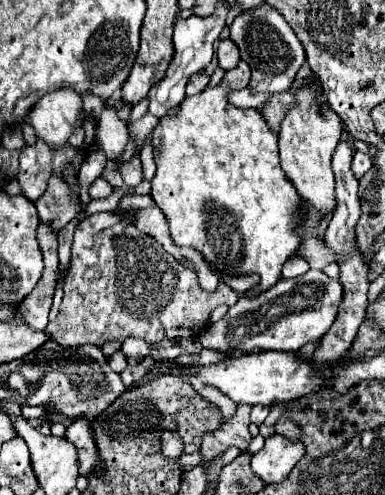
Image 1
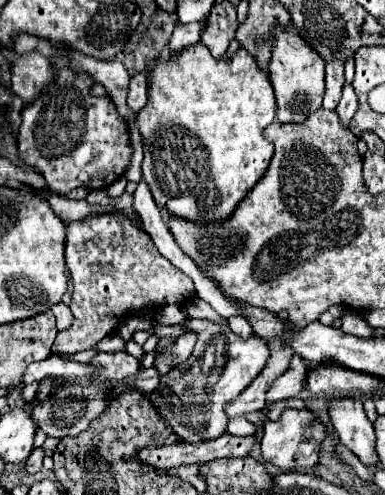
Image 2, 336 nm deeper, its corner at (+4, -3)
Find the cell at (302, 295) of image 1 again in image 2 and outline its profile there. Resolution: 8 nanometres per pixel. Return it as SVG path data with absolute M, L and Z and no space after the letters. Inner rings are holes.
M187 318L185 324L191 324L193 332L199 336L191 356L173 372L161 376L159 386L147 398L155 406L157 414L173 428L179 442L199 444L221 436L221 426L227 426L225 406L257 378L269 358L269 348L259 336L241 340L229 326L209 320Z

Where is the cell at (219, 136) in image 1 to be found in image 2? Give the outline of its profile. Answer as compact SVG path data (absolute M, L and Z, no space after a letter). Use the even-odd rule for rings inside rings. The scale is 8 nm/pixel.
M199 42L175 56L171 54L167 60L157 60L149 74L149 100L137 112L137 126L145 152L141 172L157 206L161 204L171 214L195 222L215 222L227 218L271 162L273 146L265 140L263 130L273 120L275 96L269 72L259 68L257 60L245 48L239 48L233 56L215 60ZM199 146L207 154L207 160L199 158Z

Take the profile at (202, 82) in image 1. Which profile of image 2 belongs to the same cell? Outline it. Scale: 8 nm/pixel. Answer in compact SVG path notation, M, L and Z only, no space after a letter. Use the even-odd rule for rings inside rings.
M201 22L177 24L175 30L173 30L173 36L169 40L169 50L171 52L181 52L183 48L197 44L199 38L201 38L201 30L203 30L203 24Z

